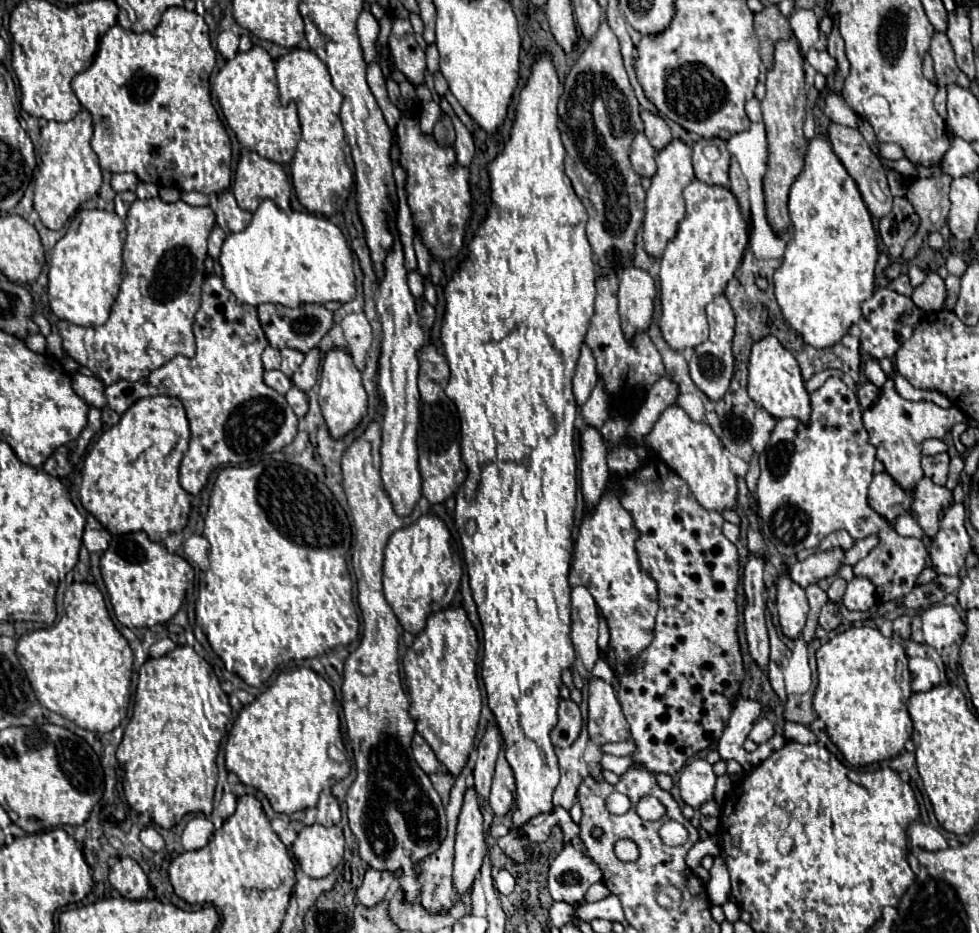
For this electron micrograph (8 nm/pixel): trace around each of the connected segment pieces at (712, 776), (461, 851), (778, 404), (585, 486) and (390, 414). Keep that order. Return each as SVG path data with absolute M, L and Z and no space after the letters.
M698 757L690 761L680 775L680 795L682 799L698 809L702 803L710 801L714 795L714 785L716 785L716 773L712 771L712 765Z
M468 789L464 795L464 805L456 827L454 851L456 855L454 855L452 883L458 895L464 895L472 889L474 881L478 879L486 855L486 843L482 835L482 813L474 789Z
M766 335L758 341L754 341L750 351L750 363L748 363L748 395L754 399L754 403L762 409L766 409L774 419L782 417L796 417L800 421L808 421L810 415L810 397L806 393L798 363L794 355L780 345L780 341L774 335Z
M588 425L582 433L582 461L580 461L580 479L582 493L588 507L596 505L608 483L608 465L606 465L606 441L600 437L600 431Z
M396 241L394 249L388 253L386 275L380 281L380 293L376 297L376 309L384 331L380 365L378 365L378 389L386 403L382 413L382 481L384 489L392 501L392 507L398 517L408 517L420 499L420 473L418 473L418 451L416 451L416 429L418 429L418 359L416 351L426 343L426 337L418 325L418 311L414 305L414 297L410 295L402 257L402 245Z

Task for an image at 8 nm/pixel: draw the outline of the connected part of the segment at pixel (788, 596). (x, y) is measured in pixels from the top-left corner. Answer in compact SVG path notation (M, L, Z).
M790 573L780 575L778 579L778 615L780 615L780 627L784 635L796 639L806 623L808 615L808 599L806 593L796 581L790 579Z

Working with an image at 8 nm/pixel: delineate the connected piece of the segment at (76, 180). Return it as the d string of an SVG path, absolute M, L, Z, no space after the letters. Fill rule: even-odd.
M82 109L74 119L66 123L48 121L42 127L38 151L40 161L34 170L34 209L48 229L62 229L78 211L78 207L92 199L102 185L98 157L90 147L90 139L92 117L86 109Z

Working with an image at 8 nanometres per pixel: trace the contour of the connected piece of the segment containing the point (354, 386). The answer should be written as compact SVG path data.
M334 347L324 355L322 361L322 377L320 377L320 407L334 439L340 439L348 431L352 431L366 413L366 391L362 387L360 371L356 369L350 353L342 347Z

